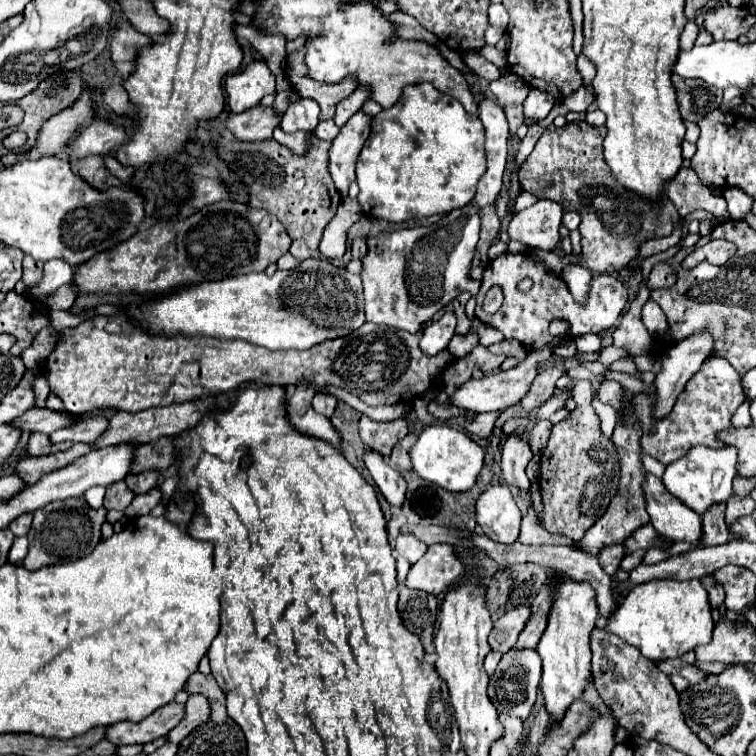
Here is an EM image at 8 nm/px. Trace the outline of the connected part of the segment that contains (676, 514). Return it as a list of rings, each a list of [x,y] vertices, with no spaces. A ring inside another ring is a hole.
[[[647,474],[643,488],[653,528],[673,542],[683,540],[693,546],[701,546],[701,516],[671,496],[663,482],[653,474]]]

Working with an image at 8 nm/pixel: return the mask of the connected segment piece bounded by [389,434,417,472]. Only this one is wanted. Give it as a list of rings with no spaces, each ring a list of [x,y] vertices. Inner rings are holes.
[[[407,434],[407,436],[395,446],[395,450],[391,452],[389,460],[391,460],[391,464],[393,464],[397,470],[401,470],[401,472],[413,472],[409,450],[411,450],[411,446],[415,444],[415,440],[417,440],[415,434]]]

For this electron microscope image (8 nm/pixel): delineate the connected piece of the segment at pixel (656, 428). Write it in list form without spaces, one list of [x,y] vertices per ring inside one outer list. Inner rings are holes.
[[[711,356],[703,362],[701,370],[685,384],[685,390],[677,396],[673,410],[663,418],[653,416],[655,402],[657,402],[655,392],[631,394],[629,390],[623,388],[625,412],[621,414],[621,420],[627,426],[639,424],[643,430],[643,434],[641,434],[643,452],[667,466],[667,464],[683,458],[691,448],[695,448],[699,444],[709,446],[709,448],[725,448],[725,444],[719,440],[717,434],[733,428],[731,416],[743,404],[743,400],[745,400],[745,394],[741,388],[739,372],[725,358]]]

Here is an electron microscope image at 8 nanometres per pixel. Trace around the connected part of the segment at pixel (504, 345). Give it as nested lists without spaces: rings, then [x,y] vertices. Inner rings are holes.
[[[503,340],[499,344],[493,344],[493,346],[489,346],[489,352],[501,354],[501,356],[511,356],[511,358],[517,358],[519,362],[527,360],[527,356],[529,356],[529,350],[515,340]]]

